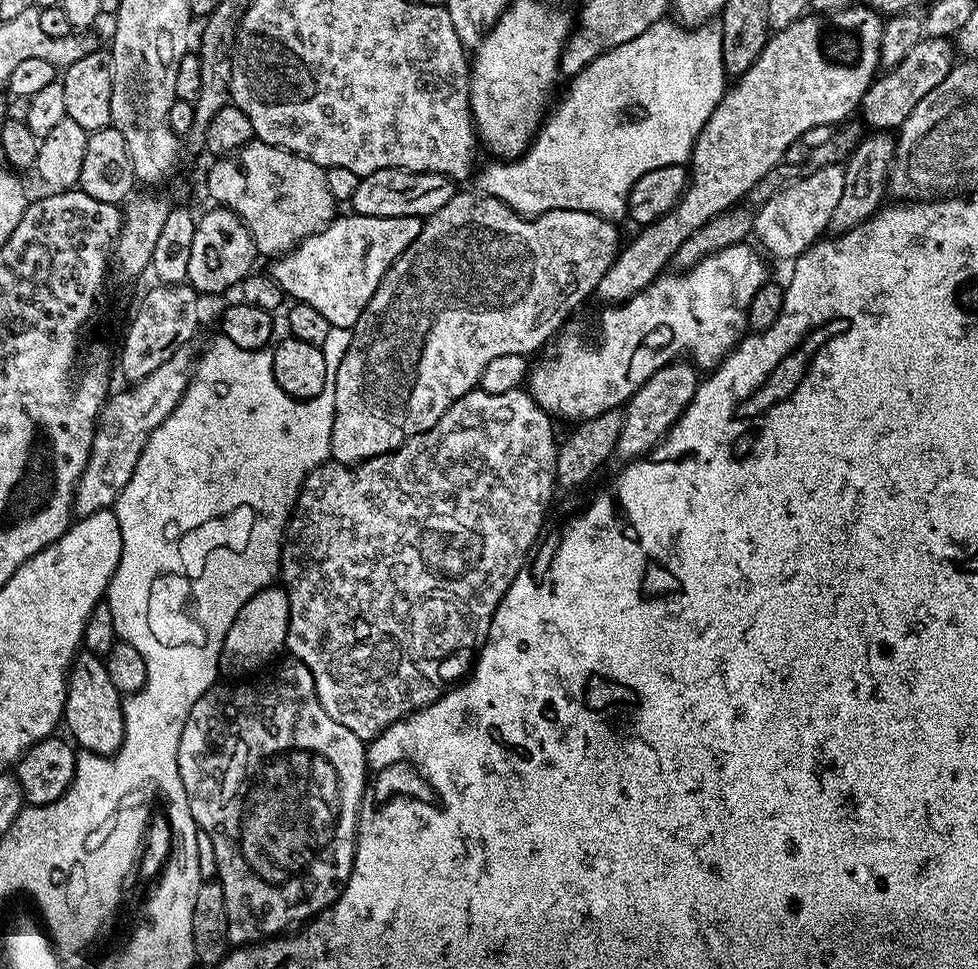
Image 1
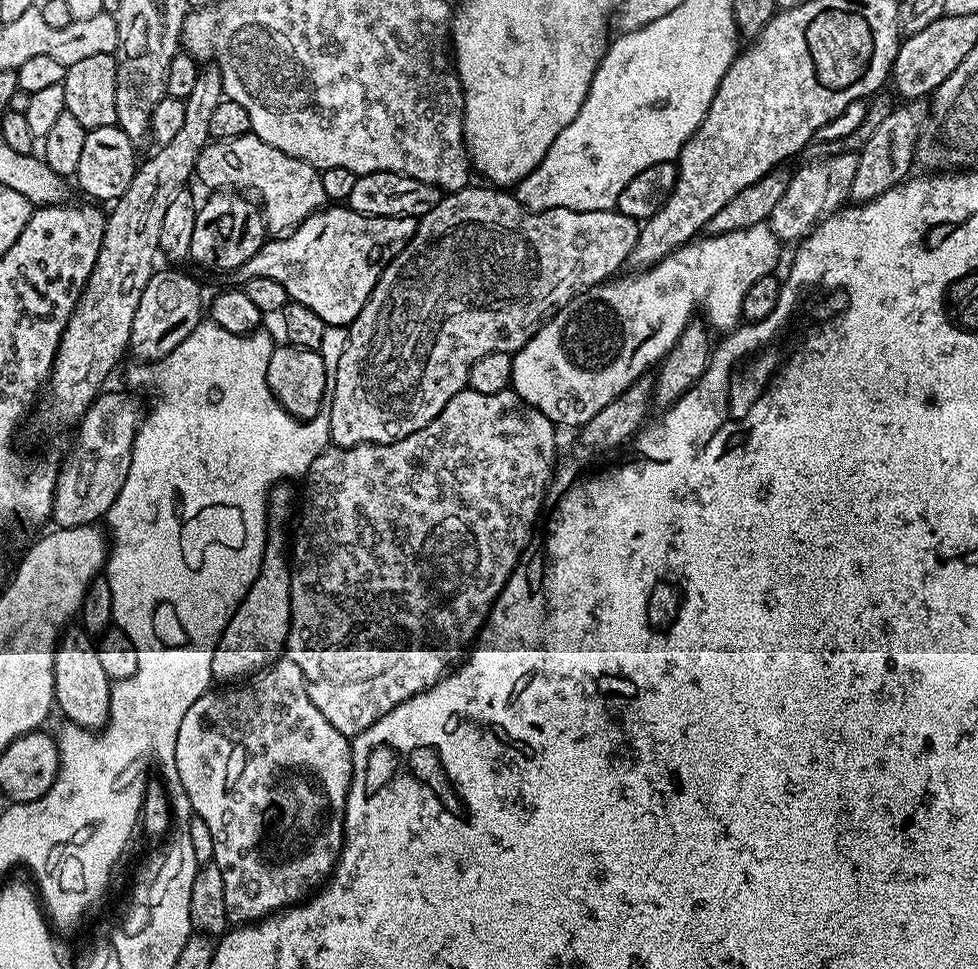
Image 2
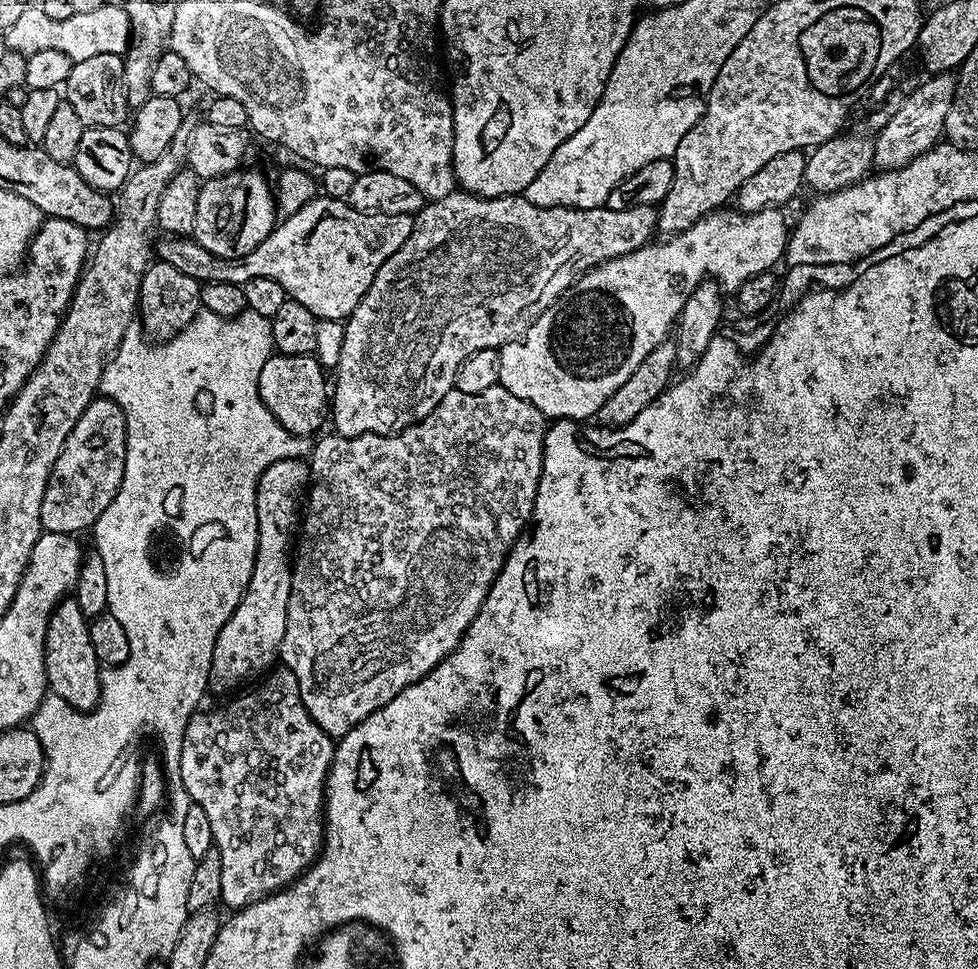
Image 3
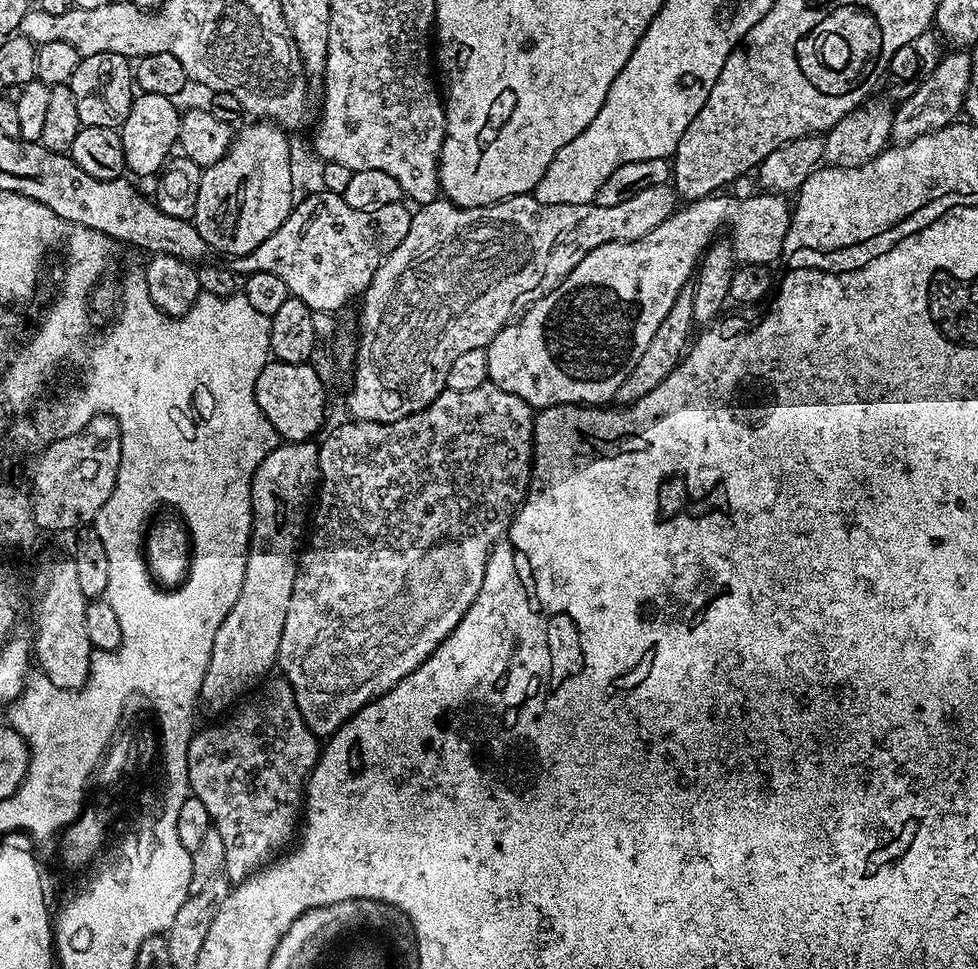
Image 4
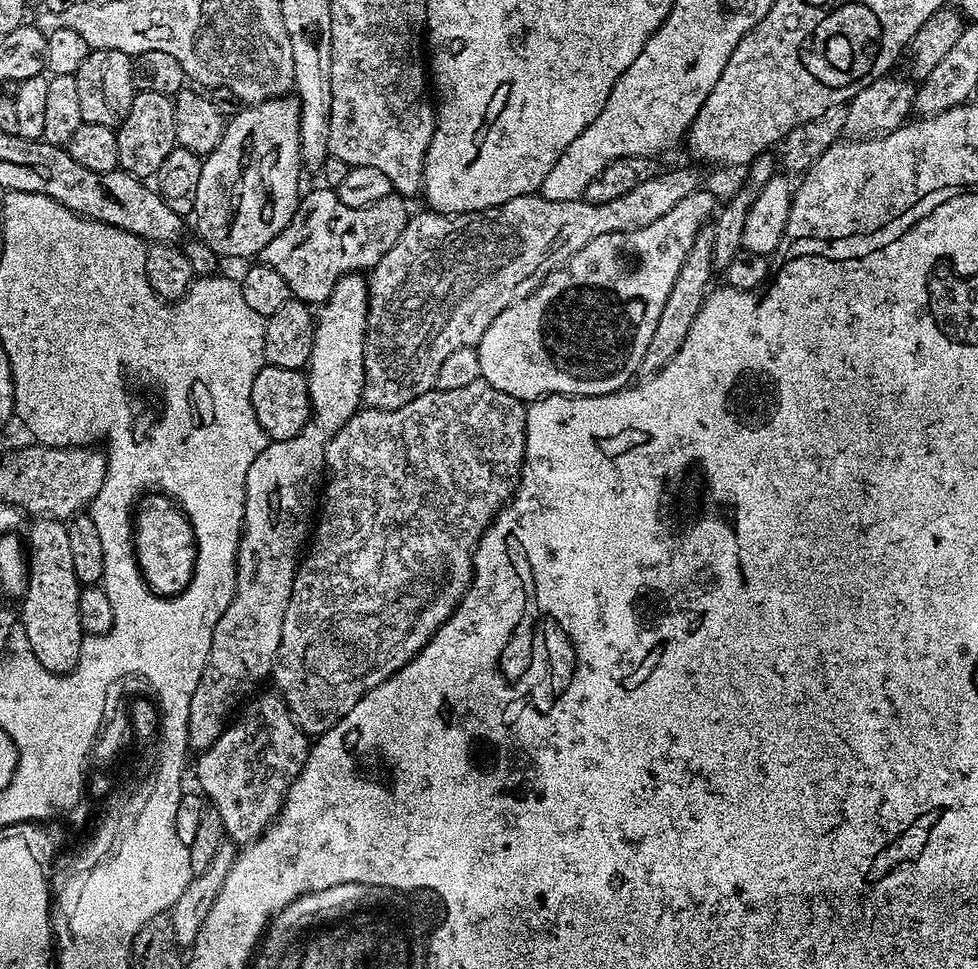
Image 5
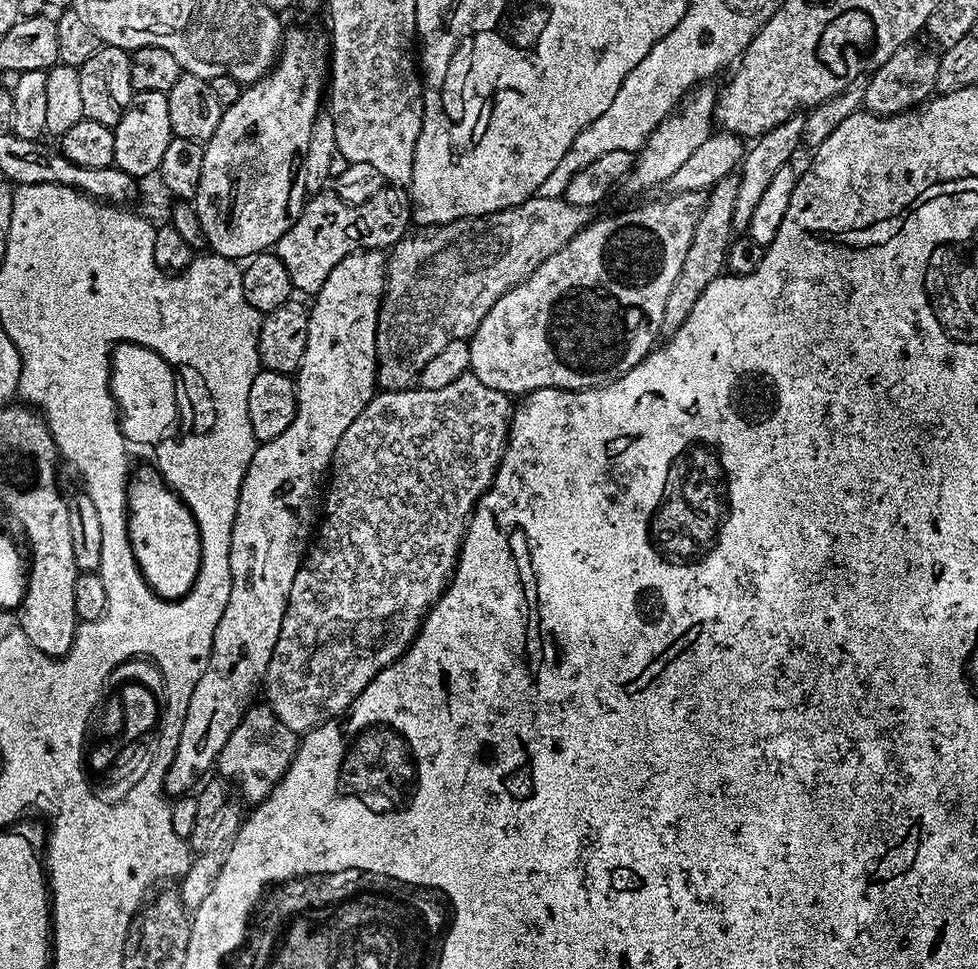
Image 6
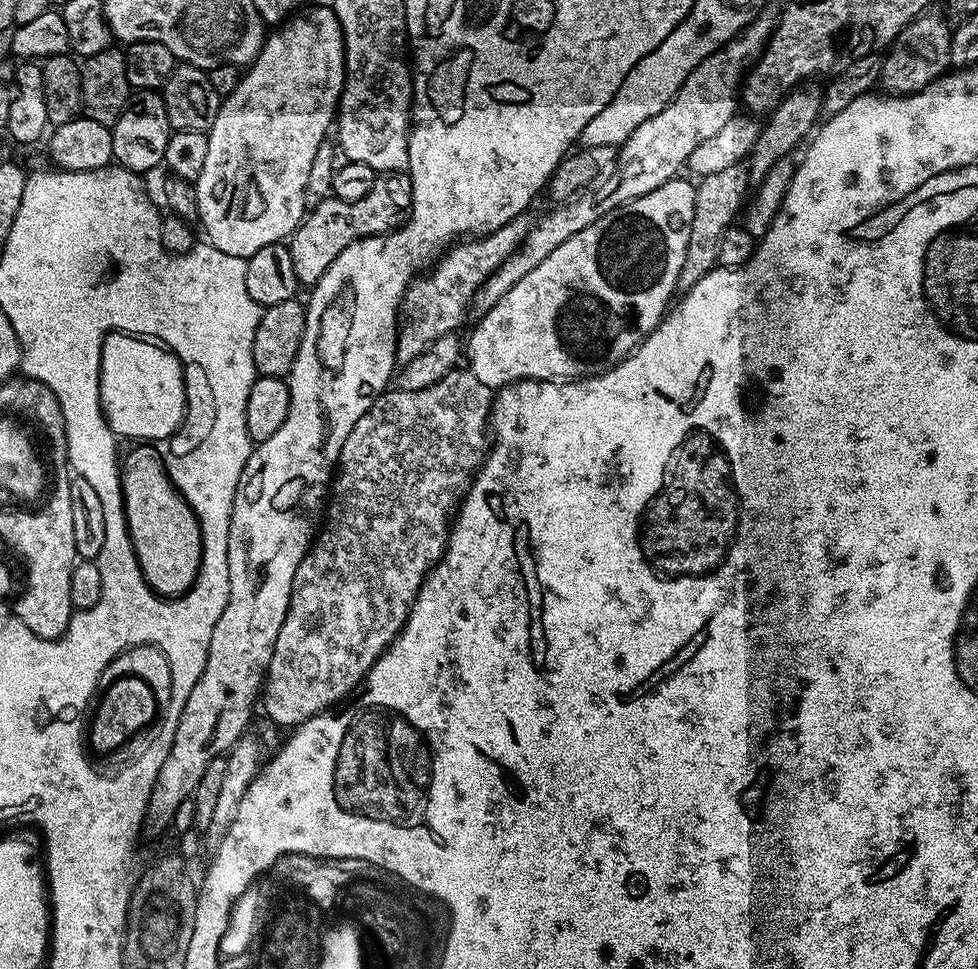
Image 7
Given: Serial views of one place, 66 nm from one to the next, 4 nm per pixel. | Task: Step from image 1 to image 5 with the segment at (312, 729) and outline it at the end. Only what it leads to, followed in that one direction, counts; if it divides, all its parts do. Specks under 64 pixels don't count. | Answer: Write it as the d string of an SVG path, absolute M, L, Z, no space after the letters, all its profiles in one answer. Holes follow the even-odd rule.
M272 690L265 696L260 695L253 695L239 709L238 715L225 727L222 735L206 751L199 753L200 761L196 764L199 791L206 797L207 803L218 810L227 839L237 846L253 844L274 823L290 786L304 768L310 747L309 737L292 717L286 701Z

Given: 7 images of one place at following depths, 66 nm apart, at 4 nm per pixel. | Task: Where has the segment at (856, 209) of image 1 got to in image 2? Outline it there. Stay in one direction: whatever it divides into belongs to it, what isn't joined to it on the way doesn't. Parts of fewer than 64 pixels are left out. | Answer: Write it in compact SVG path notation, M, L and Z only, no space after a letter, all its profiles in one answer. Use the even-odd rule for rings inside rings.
M924 100L904 102L899 106L901 108L894 109L889 116L882 117L877 122L876 129L869 134L868 141L866 136L863 143L859 145L858 171L854 174L851 194L853 201L877 200L883 192L890 190L895 184L903 184L909 173L913 171L911 168L914 168L916 139L926 123L930 108Z

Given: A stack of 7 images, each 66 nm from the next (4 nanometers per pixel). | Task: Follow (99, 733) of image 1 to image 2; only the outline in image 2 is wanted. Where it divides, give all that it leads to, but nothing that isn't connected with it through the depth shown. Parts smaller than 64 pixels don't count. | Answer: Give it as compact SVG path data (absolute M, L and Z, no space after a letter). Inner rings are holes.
M69 627L61 635L56 646L56 653L54 654L55 707L58 709L58 712L65 716L63 719L67 723L77 724L79 728L100 730L103 729L110 719L110 694L112 693L113 681L108 679L106 670L102 670L102 662L96 653L97 645L94 643L93 637L89 636L83 627L75 627Z

